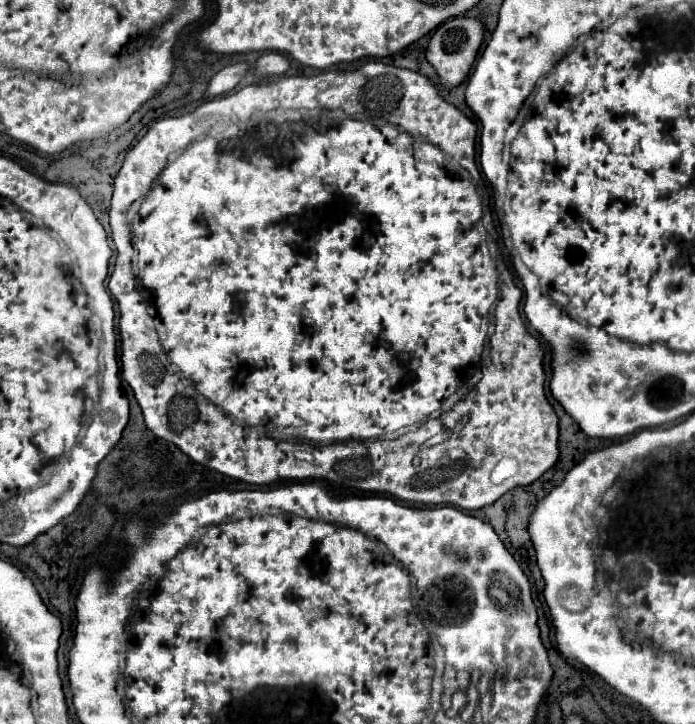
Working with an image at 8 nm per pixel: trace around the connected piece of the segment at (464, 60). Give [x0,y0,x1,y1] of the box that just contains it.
[426,18,484,88]

